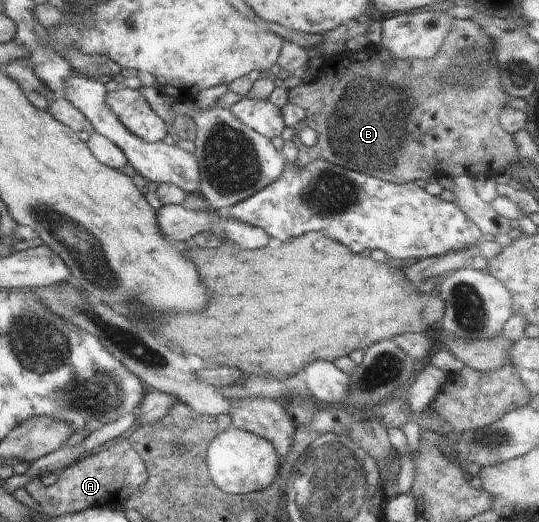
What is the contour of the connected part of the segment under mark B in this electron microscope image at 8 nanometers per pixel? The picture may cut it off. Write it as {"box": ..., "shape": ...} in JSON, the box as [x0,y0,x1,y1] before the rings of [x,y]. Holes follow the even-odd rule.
{"box":[287,19,519,197],"shape":[[[454,19],[443,46],[429,60],[395,58],[383,62],[373,46],[362,53],[345,50],[325,55],[314,80],[287,92],[289,102],[300,105],[307,112],[307,118],[292,128],[297,133],[292,140],[299,149],[296,167],[305,168],[313,160],[326,160],[388,183],[405,183],[405,180],[418,178],[427,181],[423,188],[436,197],[443,190],[453,191],[455,178],[459,176],[498,178],[519,158],[513,135],[505,132],[497,120],[497,114],[507,104],[509,96],[501,88],[505,68],[499,66],[499,62],[505,62],[505,52],[493,60],[493,50],[493,40],[476,22]],[[305,128],[317,132],[314,147],[306,146],[300,140],[298,133]]]}

